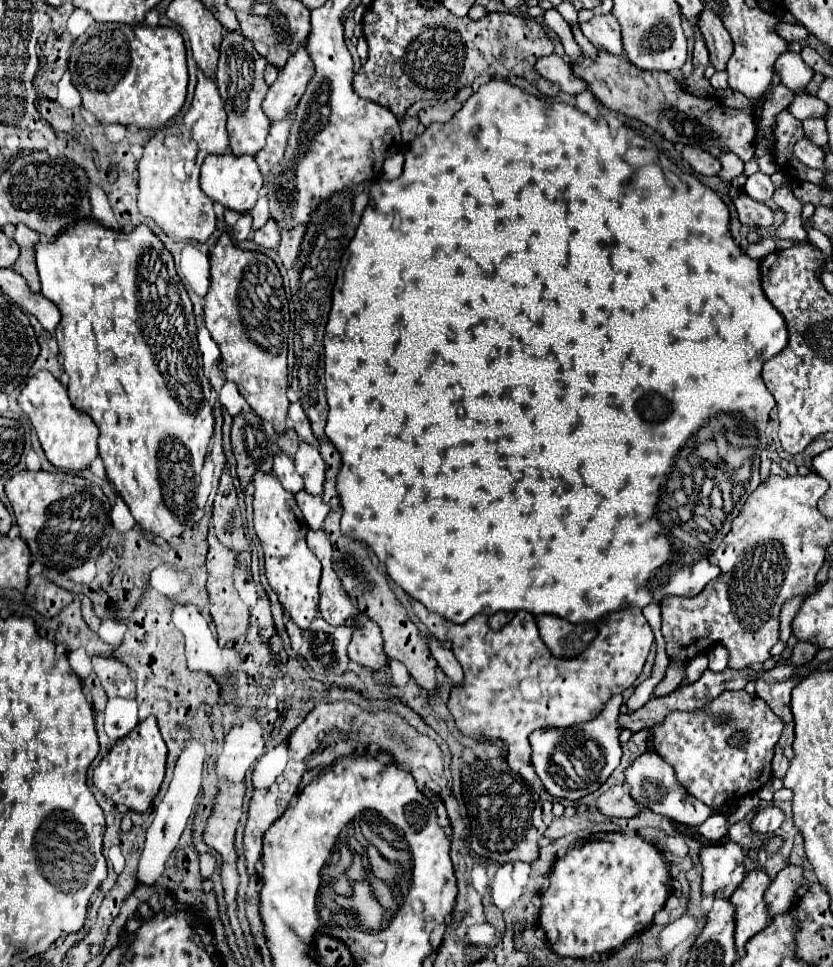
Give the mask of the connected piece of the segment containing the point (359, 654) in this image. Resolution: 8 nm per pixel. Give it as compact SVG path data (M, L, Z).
M357 614L357 620L349 620L347 626L351 624L361 624L361 628L353 628L349 658L359 666L367 666L371 670L383 668L387 664L387 656L383 652L383 638L377 622L369 620L365 614Z

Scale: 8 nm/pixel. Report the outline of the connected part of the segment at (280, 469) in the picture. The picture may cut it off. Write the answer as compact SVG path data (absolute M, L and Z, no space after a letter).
M279 452L277 458L273 458L273 474L281 480L283 488L293 492L293 494L303 488L303 480L295 470L293 460L285 452Z

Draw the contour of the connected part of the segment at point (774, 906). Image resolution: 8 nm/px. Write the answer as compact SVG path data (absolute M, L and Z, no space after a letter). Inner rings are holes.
M787 864L775 876L773 884L769 886L769 892L765 894L765 900L767 900L767 906L769 906L769 918L789 910L789 900L793 898L793 892L797 890L797 884L801 884L801 880L805 880L803 872L805 872L803 866Z

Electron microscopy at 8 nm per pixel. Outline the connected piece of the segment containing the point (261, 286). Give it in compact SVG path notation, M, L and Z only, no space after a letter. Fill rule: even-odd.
M227 232L221 234L211 252L211 284L205 294L205 326L219 344L227 380L237 384L255 414L271 422L275 432L283 434L289 408L285 344L289 306L283 290L283 278L277 264L267 254L237 248ZM241 300L253 300L253 312L251 306Z

